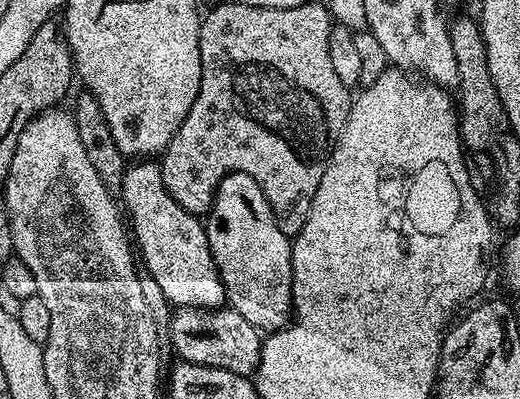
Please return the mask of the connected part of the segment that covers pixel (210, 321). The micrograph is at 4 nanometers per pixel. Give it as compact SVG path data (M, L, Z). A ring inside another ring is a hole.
M185 305L172 312L170 342L174 356L190 365L221 367L237 375L251 377L259 366L263 337L260 330L249 323L233 308L200 309L198 305Z

